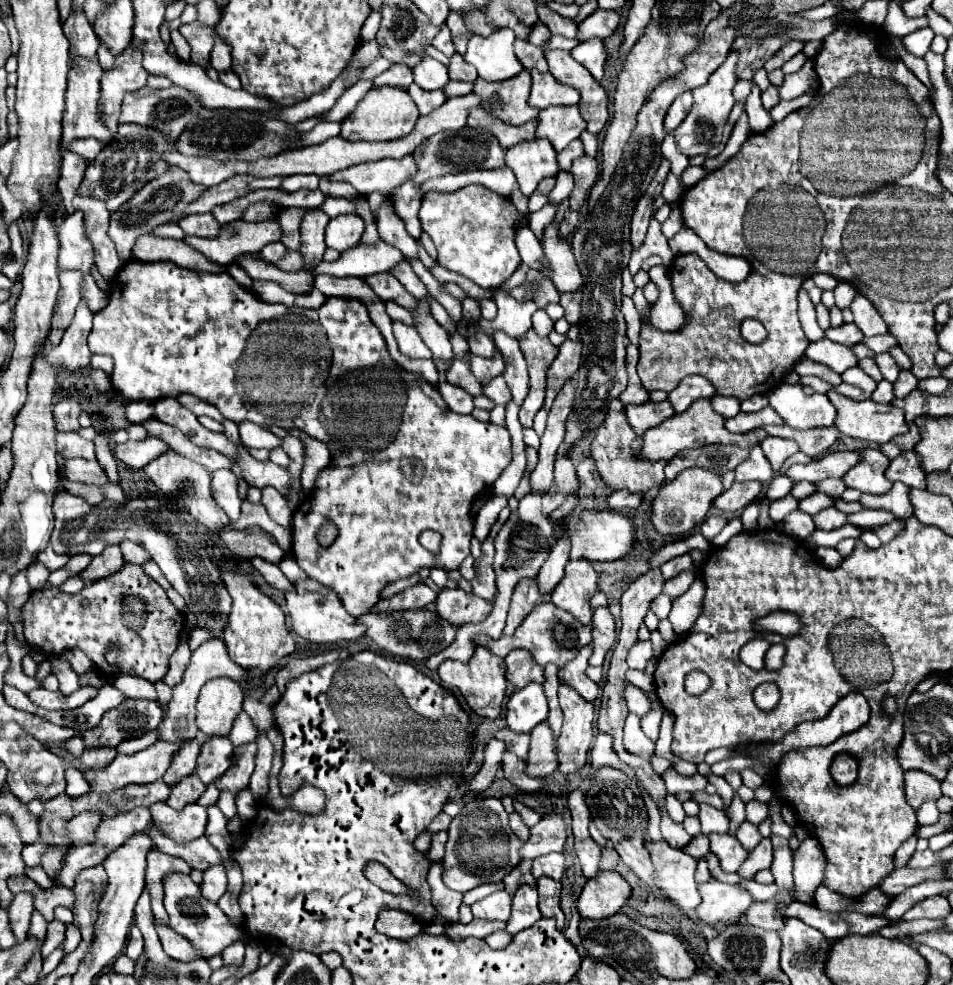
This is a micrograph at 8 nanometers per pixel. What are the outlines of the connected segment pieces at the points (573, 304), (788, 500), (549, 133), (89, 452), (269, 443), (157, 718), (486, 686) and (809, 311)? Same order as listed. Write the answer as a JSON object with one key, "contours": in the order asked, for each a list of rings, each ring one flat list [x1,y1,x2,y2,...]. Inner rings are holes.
{"contours":[[[571,292,571,294,561,294,561,300,559,304,565,308,565,318,571,322,571,324,577,324,579,322,579,316,581,316,581,292]],[[787,494,785,498,781,498,781,500,777,500,775,504,769,506,769,518,773,522,781,522,787,514,791,514,795,510,797,510,797,500,791,494]],[[551,106,539,112,535,138,547,138,555,152,561,152,569,142,577,140,585,130,577,106]],[[59,432,57,448,59,448,61,458,95,460,95,444,87,442,79,432]],[[241,422,239,424,239,436,245,448,265,448,265,450,275,450,281,446,281,438,275,436,271,430,261,428,253,422]],[[125,700,113,710,107,710,99,726,89,728,83,738,85,746,117,746,119,740,143,736,159,726,163,712,151,700]],[[475,646,475,654,471,656,471,660,467,664,461,664,455,660,443,660,443,664,437,668,437,672,439,672,439,678,447,686,461,690,461,694,465,696,471,710,475,710,479,716,493,720,501,714,501,704,503,704,505,688,507,688,505,662,503,662,503,658,497,658,495,654,491,654,489,648]],[[799,290,799,320,801,320,801,328,803,328,805,336,811,342,825,338,825,332,821,330,821,326,817,324,817,318,815,318,815,306,809,300,809,294,805,290]]]}

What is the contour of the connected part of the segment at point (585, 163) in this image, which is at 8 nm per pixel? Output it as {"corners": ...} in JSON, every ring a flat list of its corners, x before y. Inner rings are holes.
{"corners":[[583,154,583,156,579,156,579,158,573,160,575,188,573,188,571,196,569,196,569,202,571,202,573,210,579,210,585,204,587,194,589,194,591,186,597,180,597,174,599,174,599,164,597,164,597,160,593,156]]}

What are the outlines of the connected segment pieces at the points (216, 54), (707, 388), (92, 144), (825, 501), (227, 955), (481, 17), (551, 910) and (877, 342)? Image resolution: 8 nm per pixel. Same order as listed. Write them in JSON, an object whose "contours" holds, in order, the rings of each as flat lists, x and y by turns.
{"contours":[[[215,36,215,46,213,46,213,50,211,50,209,64,211,64,217,72,227,72,227,70,231,70,231,48,227,48,227,44,223,44,223,40,219,40,219,36]],[[687,376,679,382,675,390,667,394,667,400,671,402,675,412,683,412,699,398,711,398,715,396,715,388,711,388,711,382,707,382,703,376]],[[83,138,83,140,73,140,71,142,71,150,81,154,87,160,93,160,97,156,97,152,101,152,101,148,103,148,103,144,99,144,93,138]],[[815,492,809,498,805,498,805,500,799,502,799,510,805,512,805,514,809,514,809,516,815,516,821,510,831,508,831,506,835,506,835,500,831,496,827,496,827,494,823,494,823,492]],[[237,940,237,942,233,942,231,946,227,946,223,950,225,964,243,964,243,956,245,956,245,944,243,944,243,940]],[[475,10,471,16,467,16,465,24,473,34,479,34,479,36,489,36,489,34,493,34,497,30,493,26,489,26,489,22,485,20,485,14,481,10]],[[539,878,537,888,539,888,539,910,541,910,541,914,545,918,557,920,557,926,563,928,565,926,565,914,561,912,561,906,559,906,563,884,555,882,551,878]],[[891,334,873,336,873,338,865,338,863,344,865,344,869,350,875,350,875,352,887,352,891,346,895,346,895,338,893,338]]]}

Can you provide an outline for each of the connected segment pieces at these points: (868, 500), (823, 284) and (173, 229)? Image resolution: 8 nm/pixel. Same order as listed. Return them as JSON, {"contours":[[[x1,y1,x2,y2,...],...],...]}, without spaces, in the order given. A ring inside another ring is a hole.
{"contours":[[[893,482,893,488,887,494,873,496,873,494,863,494,861,504,863,506,875,506,879,510,891,512,897,520,907,520,911,516,911,502,909,502,909,486,903,482]],[[817,272,817,274,813,274,813,282,815,282,815,286,821,288,821,290,833,290,835,284,837,284,839,280,833,278,833,276,829,276,829,274,821,274,821,272]],[[167,222,167,224,161,224,159,228,155,228,155,232,153,232,155,236,159,236,159,238,183,238,185,234,183,234,183,230,177,226,177,224,171,224,171,222]]]}

